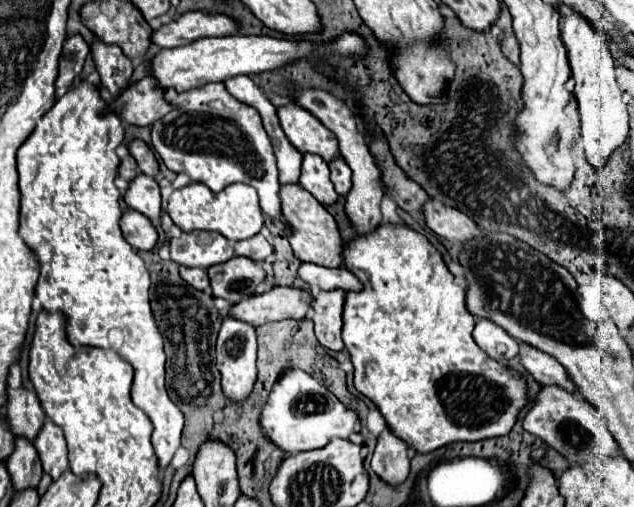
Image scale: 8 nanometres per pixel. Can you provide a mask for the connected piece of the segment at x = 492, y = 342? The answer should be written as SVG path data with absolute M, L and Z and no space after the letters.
M478 320L474 328L476 344L498 362L508 362L518 354L518 342L490 320Z

